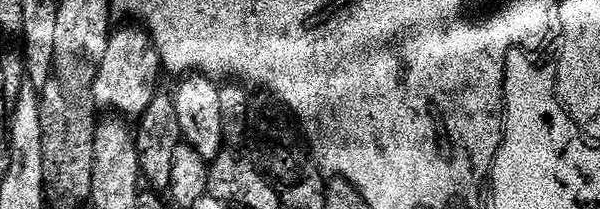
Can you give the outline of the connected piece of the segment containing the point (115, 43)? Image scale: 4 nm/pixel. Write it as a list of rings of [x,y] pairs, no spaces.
[[[127,26],[131,27],[123,27],[120,31],[119,28],[112,30],[109,45],[105,45],[101,69],[93,81],[89,95],[100,112],[107,111],[103,113],[114,113],[135,121],[145,113],[145,109],[149,109],[153,97],[160,94],[159,78],[164,78],[165,72],[151,34],[142,26]]]

